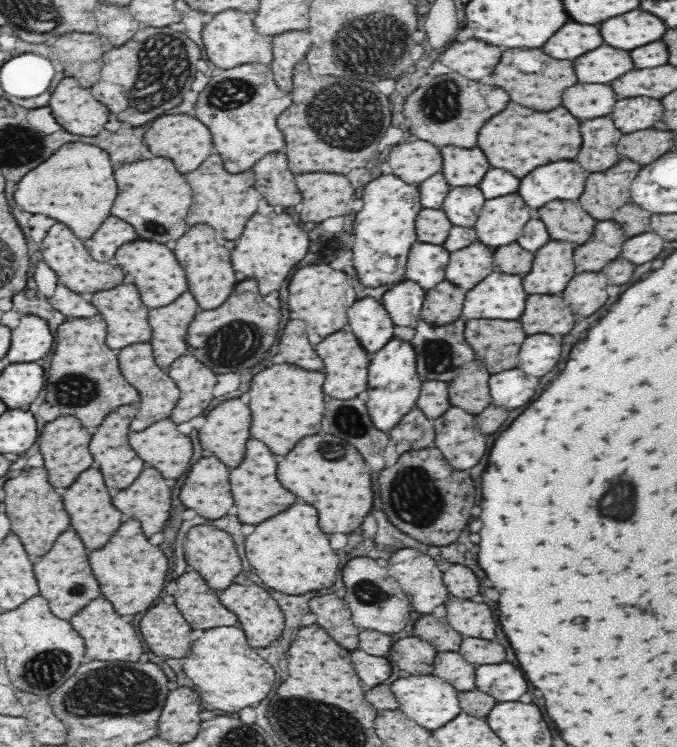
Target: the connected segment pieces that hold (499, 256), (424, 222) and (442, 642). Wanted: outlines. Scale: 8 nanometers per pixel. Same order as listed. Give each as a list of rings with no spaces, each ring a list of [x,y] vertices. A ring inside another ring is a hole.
[[[517,242],[493,248],[494,272],[526,274],[532,268],[534,252],[524,250]]]
[[[422,209],[415,222],[417,240],[428,244],[442,245],[452,227],[442,209]]]
[[[421,614],[413,626],[414,637],[427,640],[437,652],[456,652],[460,648],[463,635],[452,628],[445,617]]]

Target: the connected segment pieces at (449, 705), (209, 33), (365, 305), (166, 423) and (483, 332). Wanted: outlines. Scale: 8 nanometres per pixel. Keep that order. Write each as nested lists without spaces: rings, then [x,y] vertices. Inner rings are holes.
[[[433,674],[400,677],[392,682],[391,691],[399,702],[399,709],[429,731],[454,720],[454,716],[458,716],[462,711],[458,704],[457,690],[449,682]]]
[[[236,9],[225,10],[215,14],[202,28],[202,40],[207,55],[217,68],[228,70],[241,64],[260,63],[269,65],[272,62],[272,44],[266,36],[258,34],[254,28],[255,13],[242,12]]]
[[[371,297],[358,300],[354,306],[350,306],[348,318],[352,332],[370,356],[393,340],[395,326],[381,301]]]
[[[160,420],[142,432],[130,432],[134,452],[164,478],[178,478],[188,472],[192,444],[180,434],[172,420]]]
[[[466,320],[465,341],[490,375],[516,368],[518,350],[526,338],[516,320]]]

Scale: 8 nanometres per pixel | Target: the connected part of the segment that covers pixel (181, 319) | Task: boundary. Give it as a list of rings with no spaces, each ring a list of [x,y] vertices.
[[[190,292],[164,308],[150,310],[150,326],[154,330],[150,344],[158,367],[168,370],[177,358],[188,353],[186,330],[198,310],[200,308]]]

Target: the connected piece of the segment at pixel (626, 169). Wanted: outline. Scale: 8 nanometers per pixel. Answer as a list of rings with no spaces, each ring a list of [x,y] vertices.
[[[624,158],[624,160],[620,160],[614,168],[606,170],[606,172],[590,174],[588,180],[586,180],[586,190],[584,190],[584,194],[580,196],[582,208],[584,208],[590,216],[594,216],[596,220],[612,220],[612,218],[614,218],[614,212],[616,212],[620,206],[624,206],[624,204],[630,202],[630,184],[632,184],[632,180],[636,178],[638,170],[640,170],[640,164],[636,164],[636,162],[628,160],[628,158]]]

